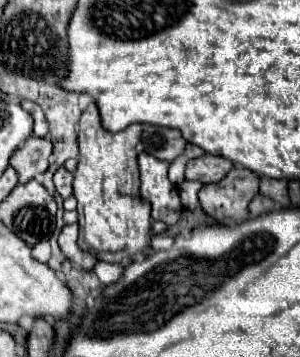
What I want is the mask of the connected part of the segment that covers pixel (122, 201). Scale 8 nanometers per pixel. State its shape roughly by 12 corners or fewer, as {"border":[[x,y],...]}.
{"border":[[80,118],[80,250],[120,264],[148,254],[138,194],[142,126]]}

